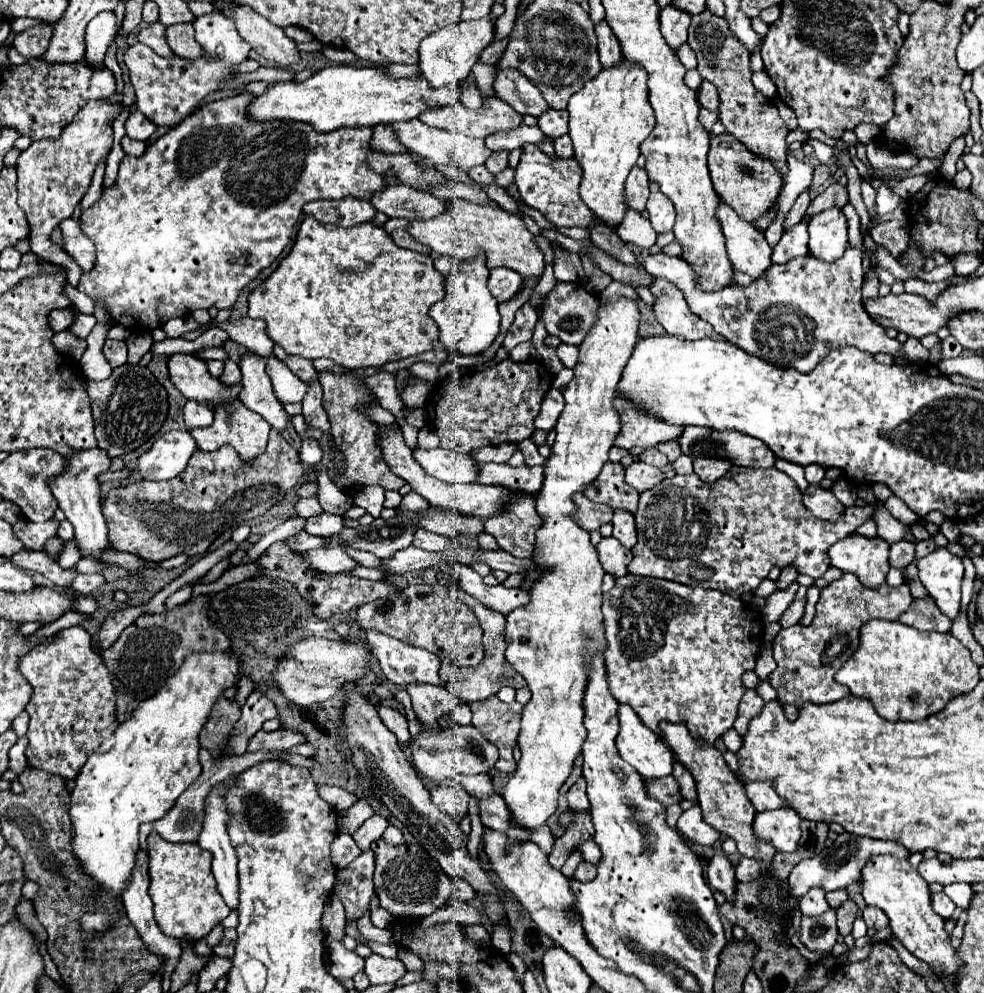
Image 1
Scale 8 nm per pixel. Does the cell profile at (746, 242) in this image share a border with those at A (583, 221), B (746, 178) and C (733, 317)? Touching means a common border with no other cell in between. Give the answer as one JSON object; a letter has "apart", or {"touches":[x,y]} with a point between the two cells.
{"A":"apart","B":{"touches":[736,213]},"C":{"touches":[765,272]}}

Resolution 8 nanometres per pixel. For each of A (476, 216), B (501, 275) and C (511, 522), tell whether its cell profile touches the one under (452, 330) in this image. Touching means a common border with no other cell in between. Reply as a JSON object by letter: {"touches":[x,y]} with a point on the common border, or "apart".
{"A":{"touches":[475,258]},"B":{"touches":[489,288]},"C":"apart"}

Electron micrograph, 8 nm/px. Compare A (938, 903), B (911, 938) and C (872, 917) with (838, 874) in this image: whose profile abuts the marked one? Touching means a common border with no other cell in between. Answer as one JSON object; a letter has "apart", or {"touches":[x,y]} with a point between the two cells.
{"A":"apart","B":{"touches":[878,854]},"C":"apart"}

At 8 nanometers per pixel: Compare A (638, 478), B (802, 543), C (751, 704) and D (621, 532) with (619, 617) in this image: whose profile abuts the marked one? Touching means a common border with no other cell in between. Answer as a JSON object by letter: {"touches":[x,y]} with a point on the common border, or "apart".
{"A":"apart","B":{"touches":[685,584]},"C":{"touches":[737,707]},"D":"apart"}

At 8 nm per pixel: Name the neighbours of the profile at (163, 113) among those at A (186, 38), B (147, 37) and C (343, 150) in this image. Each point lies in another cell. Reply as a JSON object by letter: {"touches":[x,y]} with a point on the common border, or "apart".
{"A":{"touches":[199,45]},"B":{"touches":[155,51]},"C":{"touches":[186,117]}}

